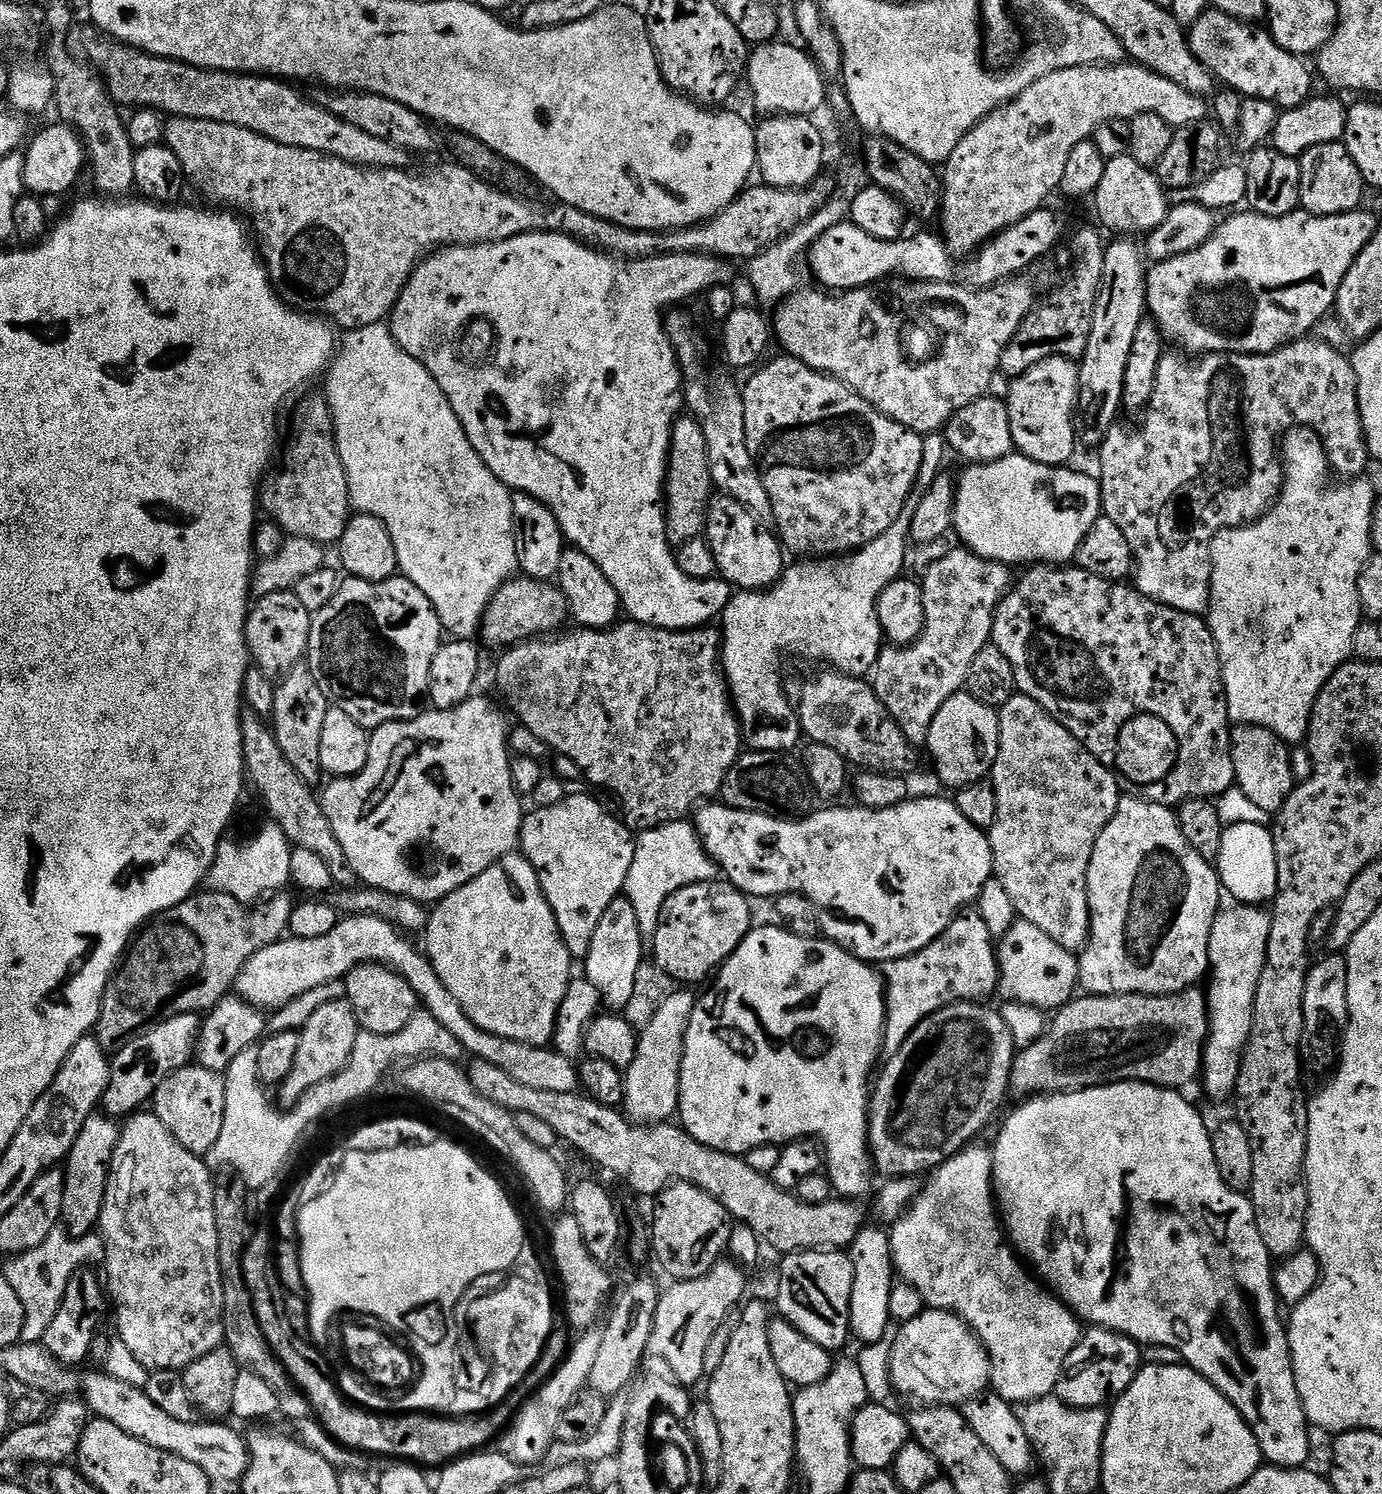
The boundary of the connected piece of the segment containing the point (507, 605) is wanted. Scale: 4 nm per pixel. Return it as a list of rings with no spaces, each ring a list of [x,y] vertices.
[[[520,574],[507,580],[496,591],[488,603],[488,609],[484,611],[484,622],[480,625],[479,635],[484,636],[485,645],[493,644],[494,647],[503,649],[505,646],[523,644],[525,640],[559,633],[565,627],[563,624],[569,623],[569,620],[568,600],[555,583],[531,580],[529,576]]]

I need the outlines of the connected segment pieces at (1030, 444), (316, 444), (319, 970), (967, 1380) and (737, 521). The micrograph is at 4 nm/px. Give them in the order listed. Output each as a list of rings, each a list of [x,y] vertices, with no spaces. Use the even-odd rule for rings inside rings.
[[[1061,356],[1046,358],[1046,362],[1038,362],[1038,366],[1026,370],[1026,374],[1015,377],[1006,399],[1013,449],[1019,455],[1051,468],[1067,465],[1078,449],[1075,418],[1079,393],[1080,365]]]
[[[323,395],[303,400],[299,401],[296,437],[284,456],[284,468],[276,473],[273,471],[259,485],[258,504],[263,511],[264,508],[268,511],[267,519],[288,536],[310,538],[310,542],[331,546],[342,538],[354,509],[348,493],[346,470],[336,449],[328,401]]]
[[[345,915],[338,926],[334,926],[334,930],[322,938],[281,938],[258,950],[254,958],[242,966],[234,992],[261,1010],[287,1008],[294,998],[310,990],[318,990],[318,986],[343,981],[360,964],[384,964],[387,968],[393,968],[399,976],[404,976],[406,982],[410,982],[417,1001],[432,1012],[434,1018],[438,1018],[438,1022],[442,1022],[442,1026],[446,1026],[446,1030],[458,1038],[458,1042],[462,1042],[469,1057],[491,1062],[493,1066],[506,1070],[506,1074],[511,1074],[517,1082],[537,1090],[566,1094],[580,1088],[577,1065],[556,1051],[555,1047],[539,1048],[526,1042],[514,1042],[510,1038],[490,1034],[470,1022],[462,1006],[458,1006],[458,998],[454,998],[454,994],[450,994],[450,990],[446,990],[446,985],[438,978],[427,955],[408,940],[411,939],[399,928],[377,916]]]
[[[928,1308],[918,1318],[899,1325],[898,1331],[888,1356],[888,1376],[902,1395],[913,1396],[924,1406],[963,1406],[991,1385],[988,1352],[961,1316]]]
[[[713,495],[704,536],[714,554],[719,579],[728,581],[733,589],[767,590],[784,574],[786,552],[776,532],[734,498]]]

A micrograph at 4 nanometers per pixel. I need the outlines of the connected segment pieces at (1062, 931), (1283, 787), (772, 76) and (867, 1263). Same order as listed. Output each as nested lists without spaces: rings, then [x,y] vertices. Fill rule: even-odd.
[[[1017,694],[1014,698],[1010,698],[1010,702],[1001,706],[998,715],[1000,717],[998,722],[998,758],[994,758],[994,766],[990,773],[994,794],[998,794],[998,818],[994,818],[994,826],[987,829],[988,841],[992,847],[992,871],[996,880],[1002,884],[1003,889],[1013,900],[1016,915],[1021,921],[1032,923],[1043,933],[1048,934],[1054,942],[1058,942],[1058,945],[1076,954],[1087,944],[1088,931],[1090,930],[1090,910],[1088,909],[1090,858],[1094,854],[1098,834],[1102,834],[1102,830],[1114,818],[1120,805],[1122,799],[1120,782],[1116,779],[1115,772],[1102,766],[1102,762],[1098,762],[1098,758],[1094,758],[1094,754],[1090,754],[1090,750],[1086,750],[1086,746],[1082,746],[1082,742],[1078,742],[1078,738],[1074,738],[1074,734],[1070,730],[1066,730],[1066,726],[1062,726],[1045,708],[1038,706],[1038,702],[1034,702],[1034,698]]]
[[[1238,724],[1232,728],[1232,757],[1238,792],[1240,788],[1241,794],[1260,812],[1280,812],[1298,783],[1291,769],[1289,745],[1270,730],[1253,724]]]
[[[769,42],[757,44],[749,51],[746,84],[752,87],[752,100],[760,114],[815,117],[815,112],[826,104],[826,77],[815,60],[803,47]]]
[[[866,1226],[850,1245],[850,1255],[854,1266],[854,1286],[850,1294],[850,1332],[864,1344],[876,1344],[888,1332],[888,1324],[893,1323],[890,1314],[890,1294],[894,1283],[892,1262],[892,1237],[883,1227]]]

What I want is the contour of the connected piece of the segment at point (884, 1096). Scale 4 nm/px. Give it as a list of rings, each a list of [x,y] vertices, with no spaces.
[[[961,1002],[938,1010],[930,1018],[923,1020],[912,1031],[910,1038],[906,1038],[906,1042],[902,1042],[902,1050],[898,1050],[898,1054],[887,1057],[886,1063],[888,1065],[884,1069],[882,1069],[883,1067],[879,1069],[874,1080],[874,1087],[870,1092],[870,1103],[868,1105],[868,1146],[872,1153],[872,1163],[875,1171],[879,1175],[881,1172],[881,1177],[899,1178],[910,1176],[916,1178],[921,1175],[919,1172],[924,1172],[923,1174],[931,1173],[965,1146],[971,1145],[975,1141],[972,1139],[991,1122],[992,1115],[1003,1106],[1004,1099],[1009,1099],[1010,1089],[1008,1083],[1012,1073],[1012,1063],[1016,1060],[1018,1045],[1001,1013],[996,1008],[987,1008],[988,1006],[984,1002]]]

